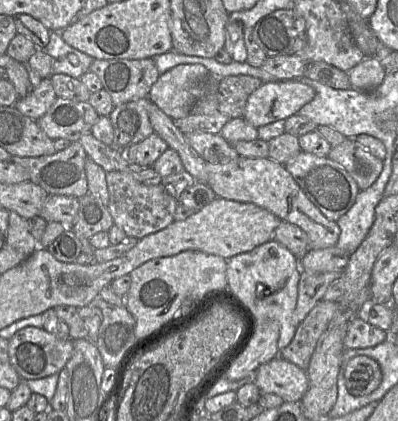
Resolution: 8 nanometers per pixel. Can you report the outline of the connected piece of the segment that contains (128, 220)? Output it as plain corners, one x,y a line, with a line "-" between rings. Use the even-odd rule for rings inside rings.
132,169
106,172
106,182
109,192
108,209
114,225
121,228
127,236
141,239
174,222
173,216
179,201
169,195
161,184
144,185
138,182

